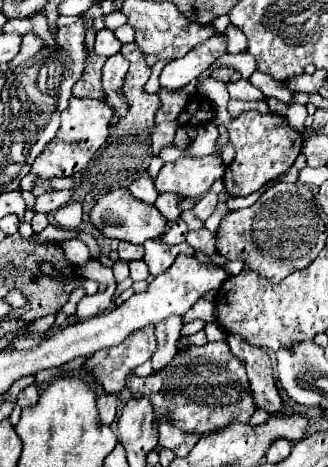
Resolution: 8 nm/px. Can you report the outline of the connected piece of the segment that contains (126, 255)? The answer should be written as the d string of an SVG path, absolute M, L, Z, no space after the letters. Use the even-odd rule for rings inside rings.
M121 241L119 243L119 249L117 249L119 257L123 261L133 261L133 259L143 259L143 245L133 245L133 243L127 243L127 241Z

